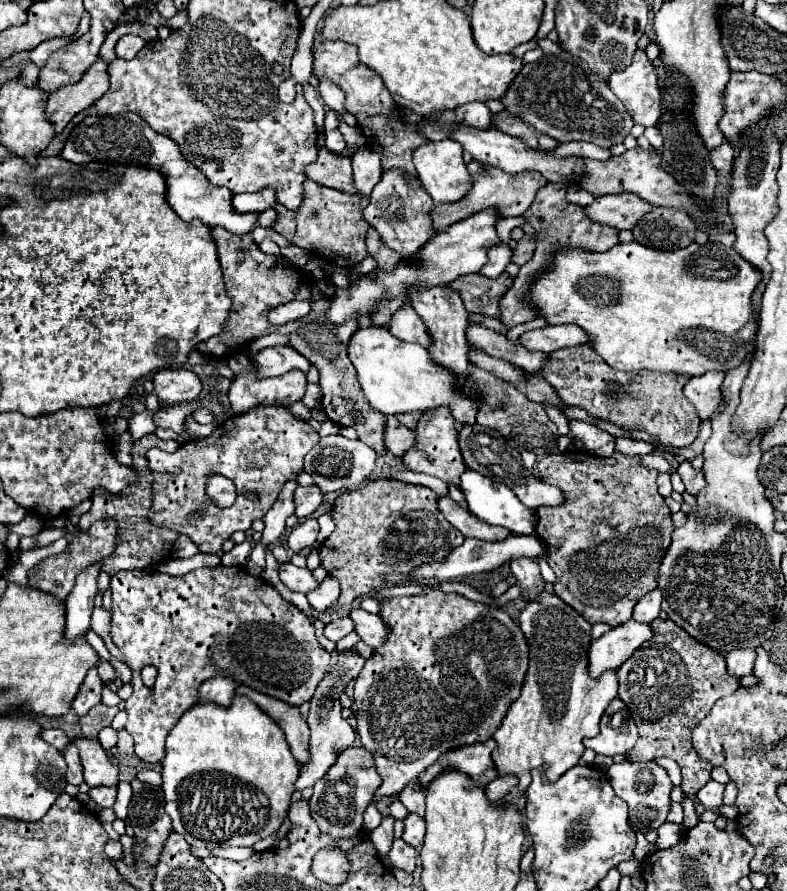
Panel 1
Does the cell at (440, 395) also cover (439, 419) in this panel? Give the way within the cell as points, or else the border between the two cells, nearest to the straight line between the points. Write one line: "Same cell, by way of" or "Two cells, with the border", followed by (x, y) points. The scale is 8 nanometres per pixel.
Two cells, with the border (422, 414), (426, 413), (427, 411), (434, 411), (439, 407), (448, 407), (450, 414), (453, 416), (453, 419), (455, 419), (456, 424), (458, 426)

